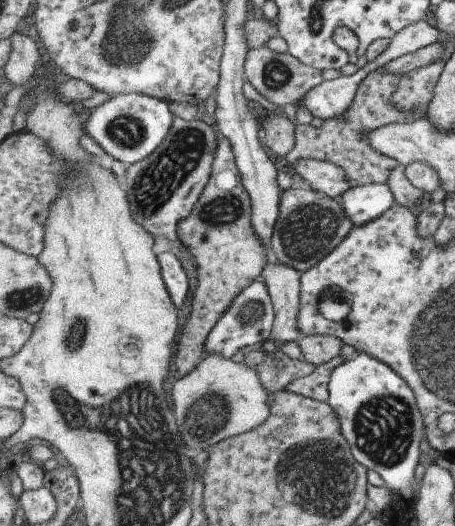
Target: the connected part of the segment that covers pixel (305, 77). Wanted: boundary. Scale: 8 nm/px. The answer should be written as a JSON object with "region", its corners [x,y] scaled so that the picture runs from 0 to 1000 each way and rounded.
{"region":[[[591,89],[571,93],[556,93],[545,106],[541,118],[541,143],[545,158],[554,160],[571,179],[576,179],[596,198],[622,203],[635,209],[644,200],[657,200],[664,186],[686,171],[686,167],[701,165],[710,152],[708,135],[688,125],[673,124],[666,116],[653,114],[640,99],[607,101]]]}

